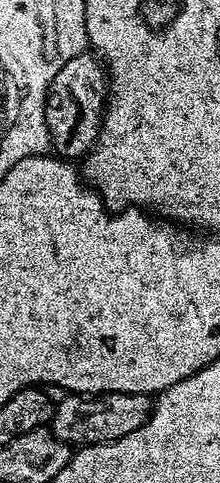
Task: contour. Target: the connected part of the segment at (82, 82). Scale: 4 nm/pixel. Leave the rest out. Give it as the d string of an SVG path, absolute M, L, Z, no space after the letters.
M91 52L73 56L73 60L65 63L61 72L53 76L45 100L45 124L49 128L51 150L58 157L79 160L90 154L99 138L108 89L109 75L104 63Z

